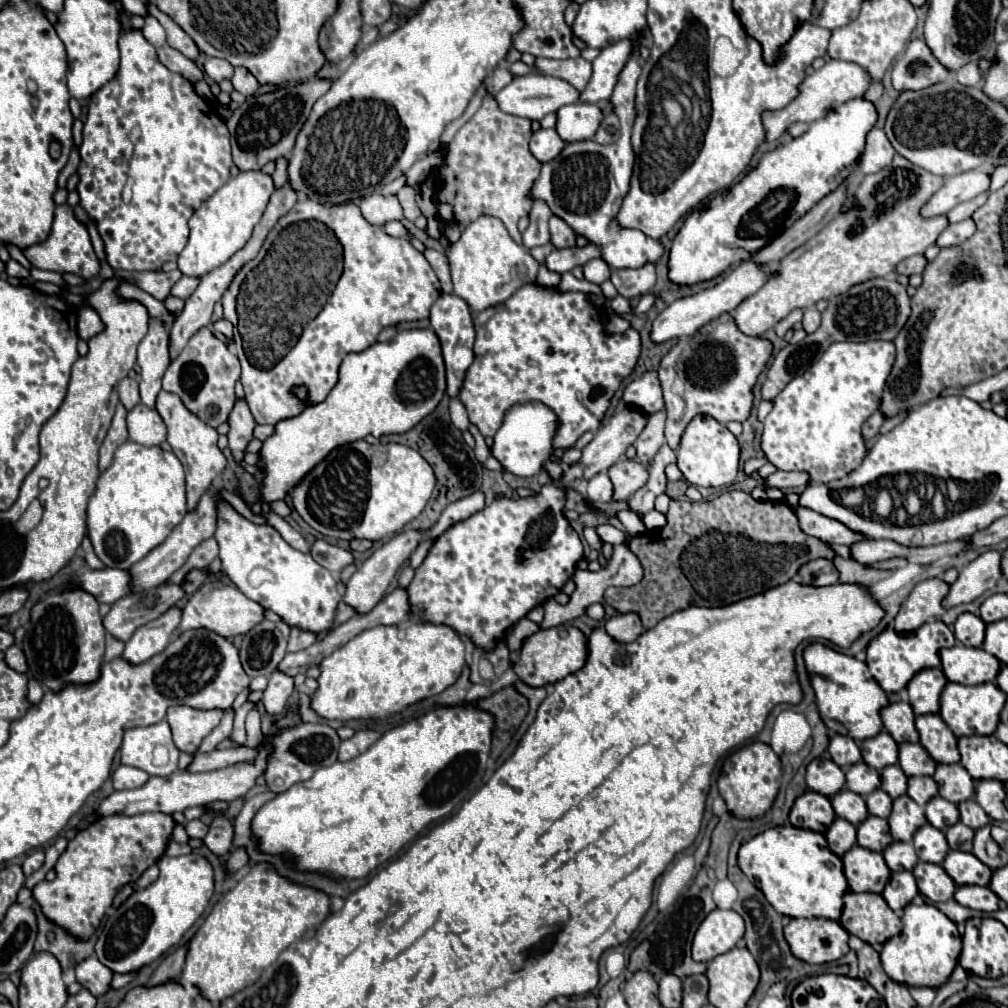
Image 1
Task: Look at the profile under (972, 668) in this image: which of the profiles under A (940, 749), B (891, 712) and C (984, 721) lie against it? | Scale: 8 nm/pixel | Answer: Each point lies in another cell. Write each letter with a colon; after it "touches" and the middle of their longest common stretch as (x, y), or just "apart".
A: apart
B: apart
C: touches (970, 684)

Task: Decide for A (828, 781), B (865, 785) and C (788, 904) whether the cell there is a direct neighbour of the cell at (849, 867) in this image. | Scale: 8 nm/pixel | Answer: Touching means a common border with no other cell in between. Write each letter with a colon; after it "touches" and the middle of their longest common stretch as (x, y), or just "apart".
A: apart
B: apart
C: touches (844, 874)

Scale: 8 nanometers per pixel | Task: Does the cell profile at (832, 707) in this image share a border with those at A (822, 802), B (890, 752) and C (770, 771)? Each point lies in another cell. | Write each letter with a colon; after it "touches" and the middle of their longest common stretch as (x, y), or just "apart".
A: apart
B: touches (872, 736)
C: apart

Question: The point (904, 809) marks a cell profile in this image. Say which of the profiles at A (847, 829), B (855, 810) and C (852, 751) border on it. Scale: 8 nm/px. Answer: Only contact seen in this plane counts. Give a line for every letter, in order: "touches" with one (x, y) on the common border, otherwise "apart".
A: apart
B: apart
C: apart

